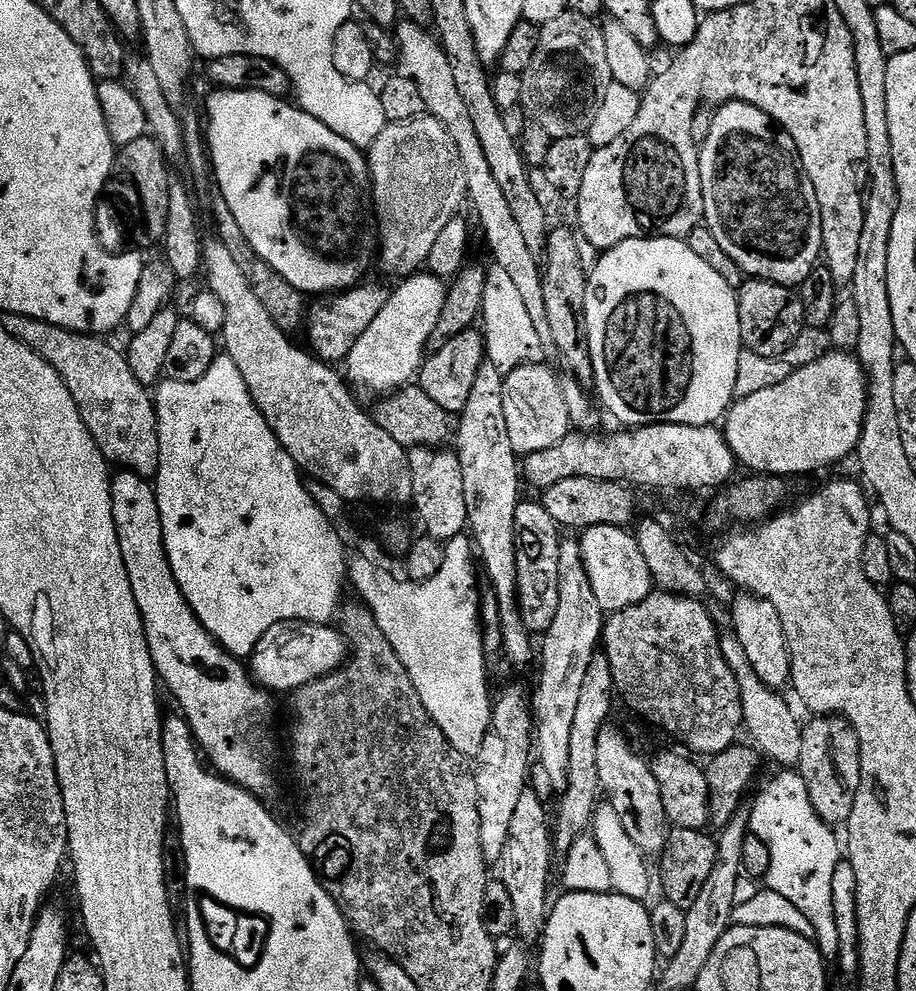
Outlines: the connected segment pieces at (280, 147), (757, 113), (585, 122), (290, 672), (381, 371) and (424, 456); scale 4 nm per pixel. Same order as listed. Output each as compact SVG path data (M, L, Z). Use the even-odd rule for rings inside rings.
M227 90L213 91L213 96L208 100L208 120L206 116L206 145L210 153L210 168L214 173L214 182L218 187L219 195L226 198L226 206L230 206L230 214L242 226L242 234L246 234L246 242L254 246L258 258L262 258L290 286L294 286L302 294L308 292L332 292L331 294L343 294L350 288L357 287L365 279L368 267L374 264L374 240L366 233L360 232L360 227L364 224L364 215L369 215L370 189L372 187L372 176L368 173L368 162L365 153L359 148L355 148L342 134L334 134L318 118L306 114L295 103L287 99L271 96L265 92L255 92L254 90Z
M733 100L715 109L710 136L699 147L703 223L718 238L718 246L738 262L745 277L769 280L783 288L795 289L821 263L822 218L814 182L806 174L794 142L762 110Z
M566 11L554 22L546 22L540 28L538 54L534 54L534 62L524 71L522 82L521 106L527 117L540 123L553 140L585 135L591 122L594 122L599 107L602 106L607 86L614 81L610 74L610 61L606 59L606 42L601 25L593 17L583 16L581 12Z
M283 620L262 634L250 657L250 671L259 687L273 694L292 694L318 678L337 672L348 655L348 645L335 627L312 624L308 620Z
M409 275L405 279L408 281L398 285L396 292L394 288L386 306L382 306L382 314L378 314L366 334L354 342L354 350L350 350L346 361L346 376L357 389L392 394L417 379L420 365L426 359L428 339L434 334L434 326L438 326L438 318L448 300L448 288L441 277L420 275Z
M413 448L409 451L408 461L410 478L414 478L411 507L416 508L417 514L420 515L420 520L424 523L423 531L441 542L465 535L468 528L468 511L462 486L462 466L455 451Z

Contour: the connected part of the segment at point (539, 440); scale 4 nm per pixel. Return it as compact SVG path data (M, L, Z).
M544 362L524 364L520 368L515 368L509 376L504 378L504 397L502 398L502 407L506 410L506 431L510 433L510 446L514 446L514 450L521 457L529 456L530 454L541 452L542 450L550 450L550 446L558 446L558 442L562 442L562 438L566 438L570 435L568 411L566 410L566 398L562 398L562 390L560 389L561 379L558 376L555 376L546 365L547 363Z

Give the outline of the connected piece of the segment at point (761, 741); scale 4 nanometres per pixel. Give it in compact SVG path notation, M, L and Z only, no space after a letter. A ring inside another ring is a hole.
M724 630L720 632L720 649L730 666L734 670L734 678L738 678L738 686L742 694L742 714L744 715L743 727L752 735L751 743L758 749L761 757L773 760L784 770L799 765L802 754L802 720L792 713L792 708L780 697L779 691L767 688L754 674L754 666L746 662L746 650L742 642L738 642L735 632Z

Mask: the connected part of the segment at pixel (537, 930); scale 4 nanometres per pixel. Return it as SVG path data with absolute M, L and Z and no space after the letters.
M525 790L522 798L518 798L518 806L514 810L514 818L510 822L510 834L506 838L506 850L498 862L499 879L504 882L514 902L515 935L520 935L524 942L532 942L535 938L543 937L544 928L548 925L550 899L548 900L548 879L552 876L552 856L554 857L554 832L550 827L550 812L544 809L545 801L532 790Z

